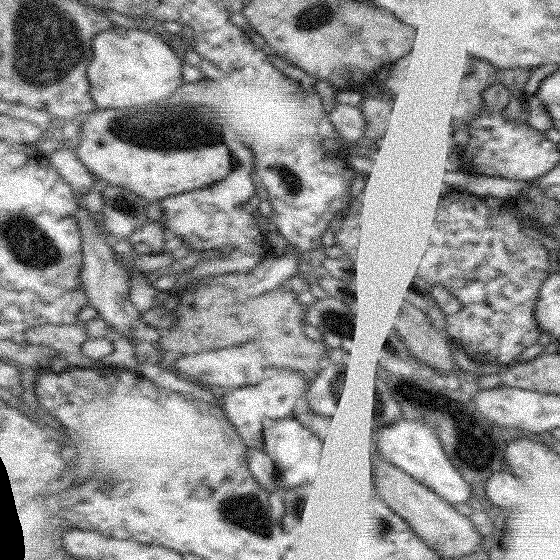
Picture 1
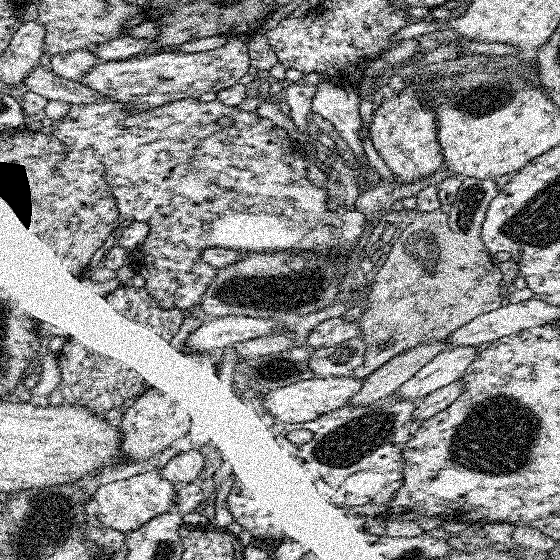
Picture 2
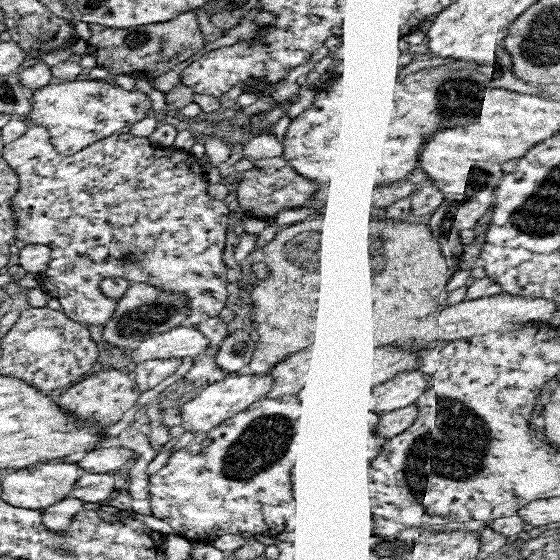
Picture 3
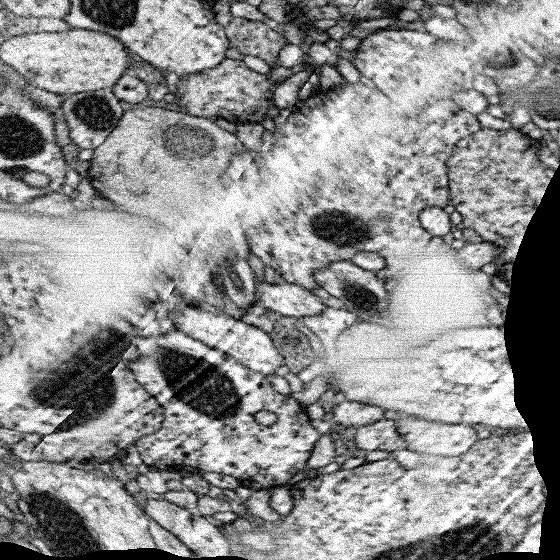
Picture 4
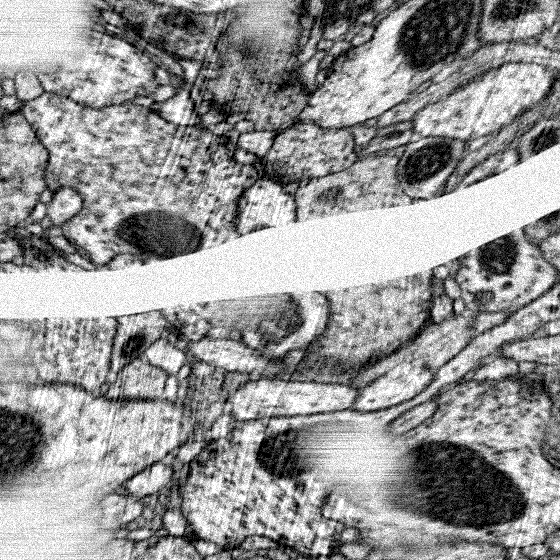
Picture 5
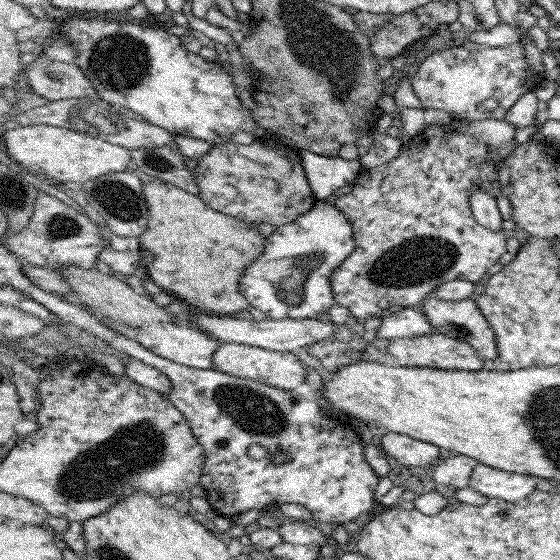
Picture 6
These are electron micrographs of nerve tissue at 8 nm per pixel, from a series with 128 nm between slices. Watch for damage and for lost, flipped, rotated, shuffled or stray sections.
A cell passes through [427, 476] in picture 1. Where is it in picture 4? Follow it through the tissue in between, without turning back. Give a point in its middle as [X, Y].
[252, 346]

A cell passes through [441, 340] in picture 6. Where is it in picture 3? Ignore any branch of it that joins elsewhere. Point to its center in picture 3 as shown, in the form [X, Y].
[100, 400]

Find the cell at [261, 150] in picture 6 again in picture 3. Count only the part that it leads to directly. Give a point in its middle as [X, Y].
[272, 187]

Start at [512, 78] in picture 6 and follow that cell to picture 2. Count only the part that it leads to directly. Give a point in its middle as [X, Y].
[148, 81]

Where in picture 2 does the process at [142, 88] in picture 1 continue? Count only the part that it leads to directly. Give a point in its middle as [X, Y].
[523, 9]

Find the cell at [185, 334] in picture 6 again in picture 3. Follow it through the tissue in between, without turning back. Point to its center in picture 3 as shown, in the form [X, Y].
[404, 389]

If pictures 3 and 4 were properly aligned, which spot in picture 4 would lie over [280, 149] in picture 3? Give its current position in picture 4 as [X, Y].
[225, 55]

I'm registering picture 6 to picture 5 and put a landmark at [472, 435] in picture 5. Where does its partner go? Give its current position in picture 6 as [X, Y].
[110, 409]

